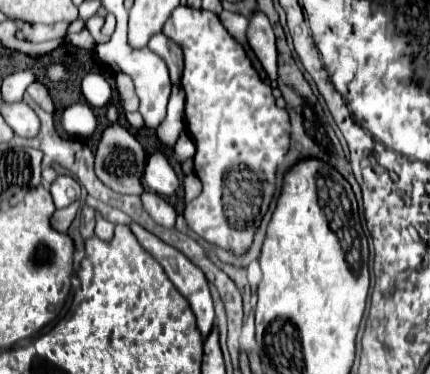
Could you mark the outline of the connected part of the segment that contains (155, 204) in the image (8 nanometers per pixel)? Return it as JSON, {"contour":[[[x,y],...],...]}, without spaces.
{"contour":[[[143,192],[141,194],[141,200],[143,200],[143,206],[145,210],[149,212],[149,216],[161,224],[163,228],[175,228],[175,210],[171,204],[167,204],[159,194],[155,192]]]}

